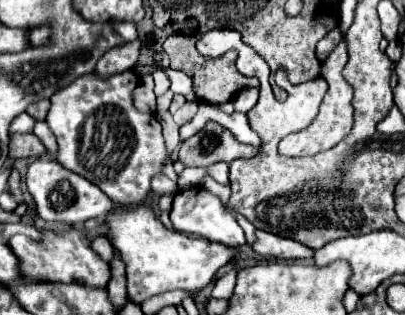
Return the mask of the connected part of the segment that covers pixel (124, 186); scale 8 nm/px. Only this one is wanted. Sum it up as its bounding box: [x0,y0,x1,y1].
[46,71,178,205]

